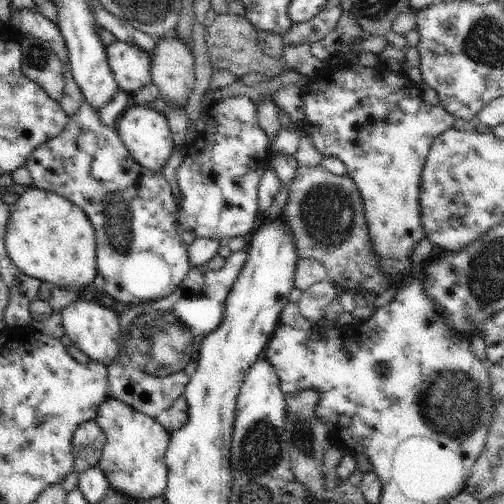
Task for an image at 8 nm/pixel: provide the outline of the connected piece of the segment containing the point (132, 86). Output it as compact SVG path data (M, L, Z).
M116 39L105 46L112 74L122 91L132 96L151 82L151 54L143 48Z

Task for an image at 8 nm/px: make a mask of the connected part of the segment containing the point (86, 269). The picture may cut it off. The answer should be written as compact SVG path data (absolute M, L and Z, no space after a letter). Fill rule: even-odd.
M19 189L18 202L11 205L5 234L10 260L29 277L52 282L68 290L88 288L98 276L95 228L86 213L67 198L37 189Z

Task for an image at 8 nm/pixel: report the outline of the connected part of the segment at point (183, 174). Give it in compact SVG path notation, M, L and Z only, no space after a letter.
M239 95L231 98L224 99L213 103L204 113L204 129L199 132L193 141L186 146L186 156L182 164L177 168L176 178L179 186L179 201L177 202L177 229L180 234L193 231L198 239L214 239L217 238L220 242L224 243L229 238L234 236L249 237L254 228L260 222L259 212L259 184L265 170L270 168L270 142L267 134L262 130L259 122L257 121L257 106L256 103L248 95Z

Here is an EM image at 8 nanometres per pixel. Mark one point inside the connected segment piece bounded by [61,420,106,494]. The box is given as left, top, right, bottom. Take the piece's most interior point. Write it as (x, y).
(88, 441)

